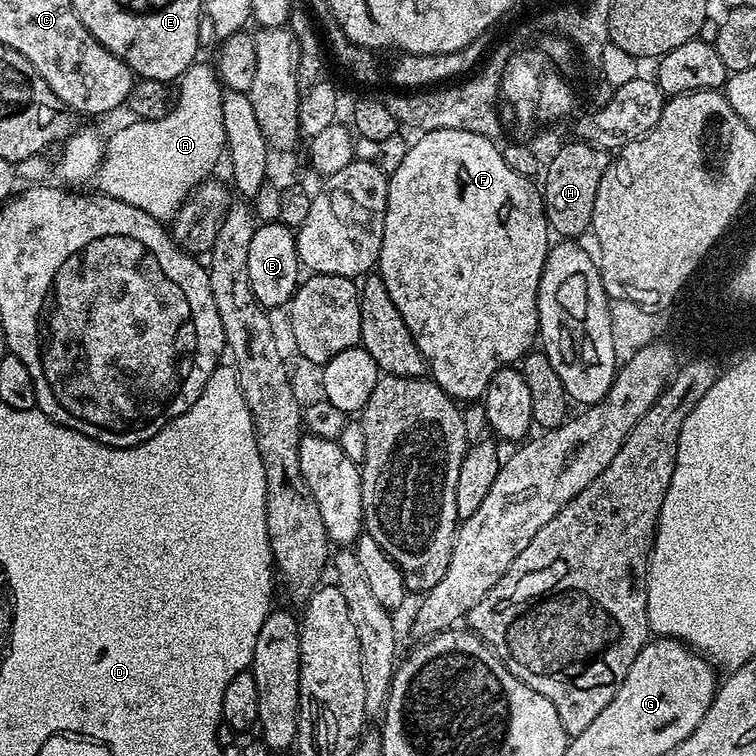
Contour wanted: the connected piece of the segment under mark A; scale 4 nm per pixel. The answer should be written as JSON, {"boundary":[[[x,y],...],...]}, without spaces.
{"boundary":[[[193,62],[178,81],[178,95],[172,112],[161,120],[136,120],[125,128],[120,128],[112,137],[107,137],[104,158],[98,169],[99,191],[106,196],[138,206],[161,222],[168,222],[181,211],[182,205],[189,199],[190,193],[205,179],[212,163],[226,148],[223,118],[220,110],[221,97],[217,77],[211,67],[201,62]]]}

